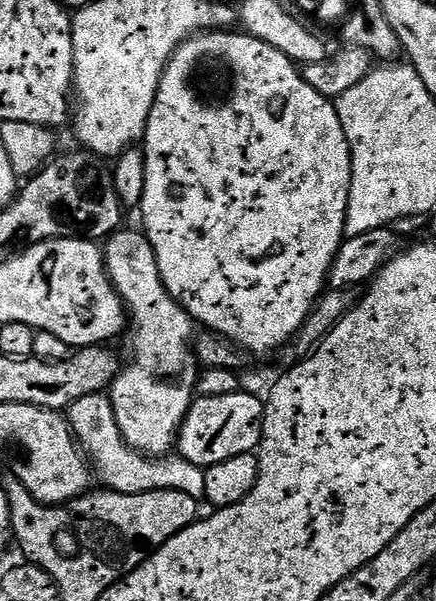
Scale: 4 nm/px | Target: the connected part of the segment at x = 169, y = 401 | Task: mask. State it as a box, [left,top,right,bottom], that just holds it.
[104,227,199,459]

